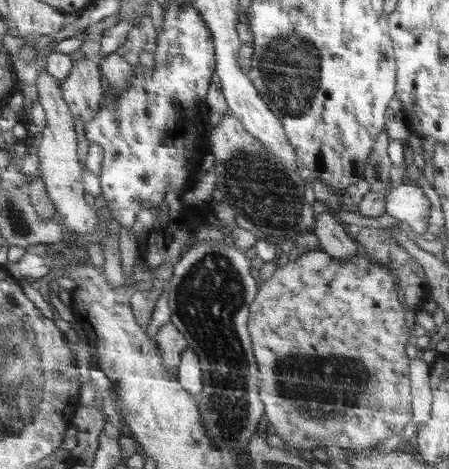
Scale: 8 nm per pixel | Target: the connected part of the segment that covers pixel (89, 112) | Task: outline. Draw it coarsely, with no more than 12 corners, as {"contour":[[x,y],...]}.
{"contour":[[97,59],[75,61],[61,85],[74,117],[85,124],[104,95]]}

